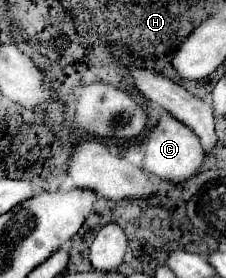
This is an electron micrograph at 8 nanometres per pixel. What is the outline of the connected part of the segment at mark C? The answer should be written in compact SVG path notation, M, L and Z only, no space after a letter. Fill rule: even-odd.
M162 114L158 124L152 128L152 132L146 138L142 168L172 184L184 184L186 180L194 178L202 170L202 166L204 166L204 150L200 138L196 138L196 134L188 130L188 126L184 126L170 114Z

